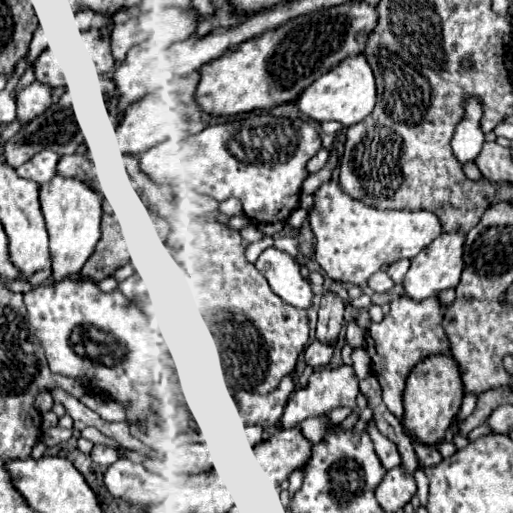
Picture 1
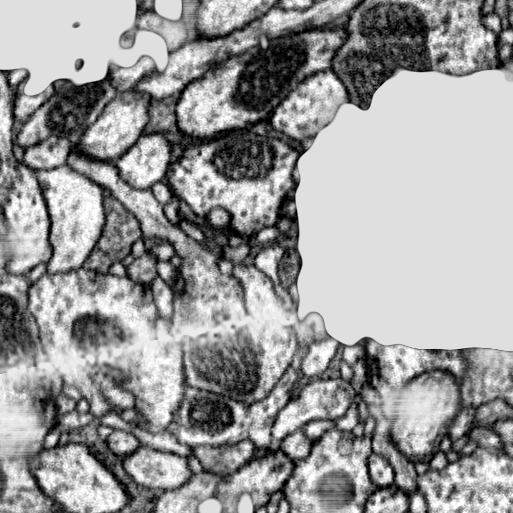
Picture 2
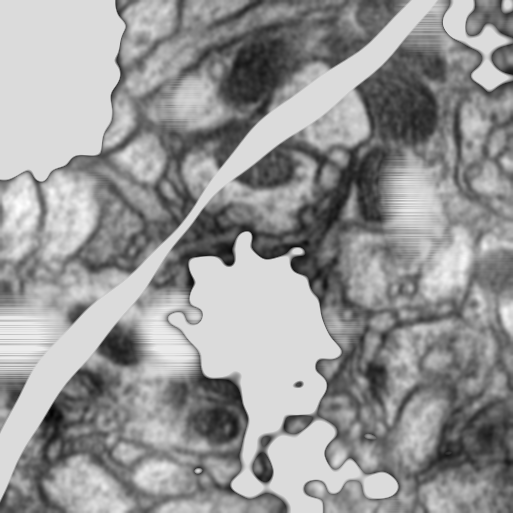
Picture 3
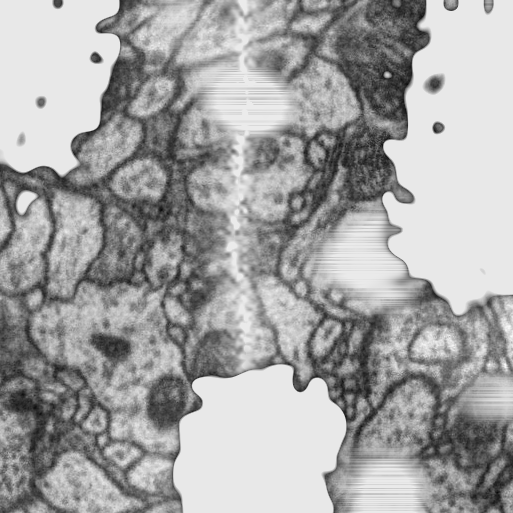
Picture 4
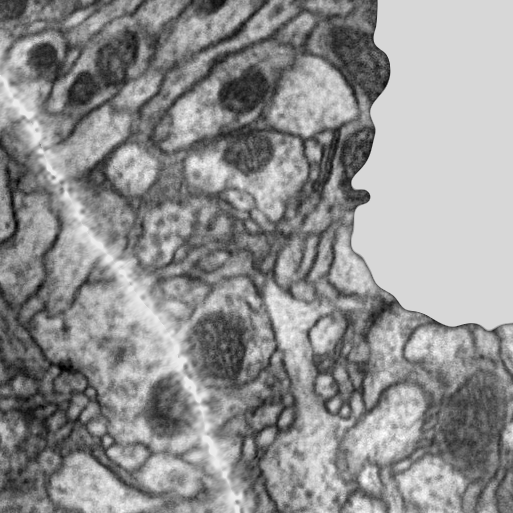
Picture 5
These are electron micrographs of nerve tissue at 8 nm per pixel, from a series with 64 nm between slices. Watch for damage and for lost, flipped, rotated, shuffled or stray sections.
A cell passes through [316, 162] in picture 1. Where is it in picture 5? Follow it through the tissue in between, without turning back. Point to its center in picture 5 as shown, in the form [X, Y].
[314, 148]

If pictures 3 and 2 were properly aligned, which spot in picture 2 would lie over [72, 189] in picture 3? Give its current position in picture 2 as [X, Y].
[74, 199]

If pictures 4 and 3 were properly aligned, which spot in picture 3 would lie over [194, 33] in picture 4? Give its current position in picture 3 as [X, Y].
[178, 13]

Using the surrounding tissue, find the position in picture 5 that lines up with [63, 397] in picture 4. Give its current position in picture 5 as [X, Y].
[68, 397]

